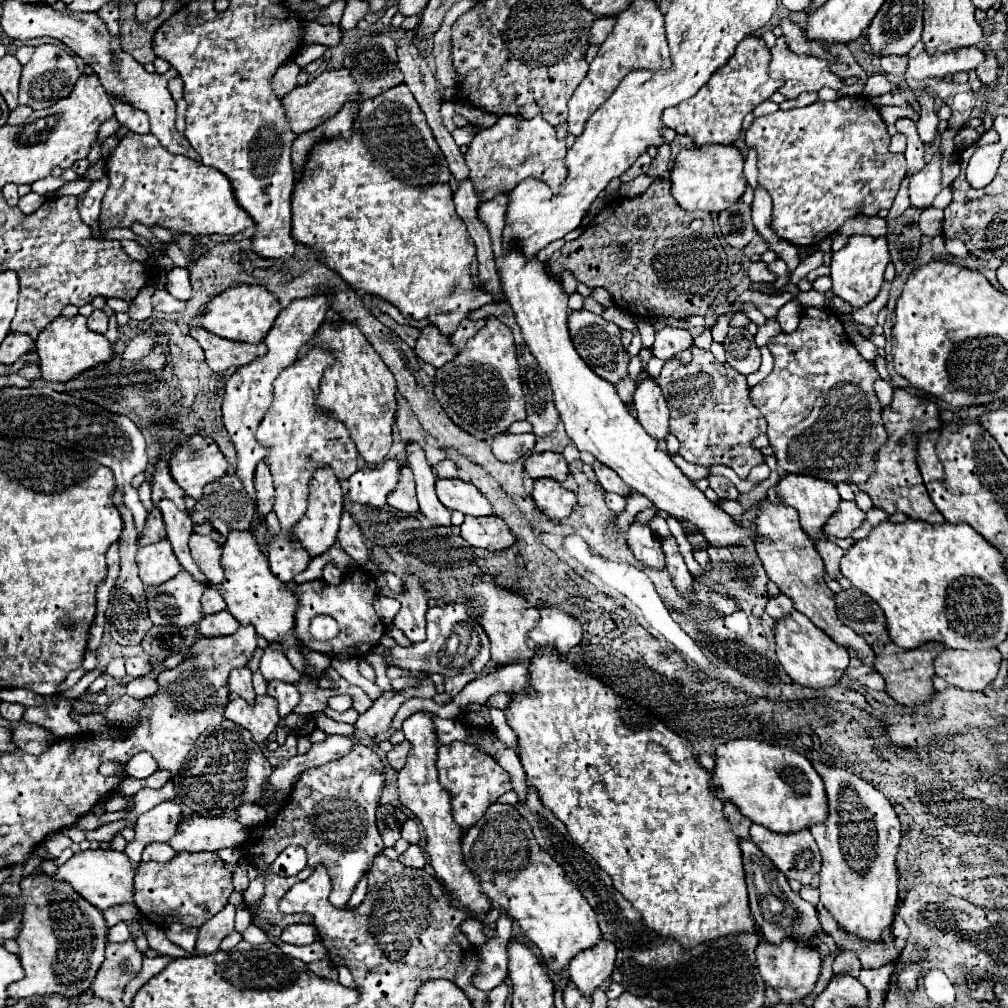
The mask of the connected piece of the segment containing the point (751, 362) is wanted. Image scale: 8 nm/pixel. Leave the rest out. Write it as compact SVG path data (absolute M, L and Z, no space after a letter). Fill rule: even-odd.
M730 329L726 339L726 363L742 375L750 375L760 367L760 349L746 333L746 329Z

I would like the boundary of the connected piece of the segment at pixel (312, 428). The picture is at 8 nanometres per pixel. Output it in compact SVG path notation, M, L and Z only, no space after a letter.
M316 343L302 359L284 369L284 373L280 373L280 377L274 381L274 401L260 421L260 429L256 431L256 439L270 449L264 461L274 477L274 513L280 519L284 535L290 535L292 527L306 513L308 483L316 469L332 467L337 478L346 481L358 468L358 451L348 435L348 429L314 409L316 395L320 393L320 379L328 365L334 365L332 351Z

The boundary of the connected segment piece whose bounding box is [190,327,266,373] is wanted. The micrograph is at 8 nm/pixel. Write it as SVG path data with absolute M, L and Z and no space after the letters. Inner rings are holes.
M196 327L190 329L190 335L200 343L200 347L206 353L206 363L212 371L216 373L224 373L230 367L242 367L248 365L252 361L256 361L258 357L262 357L262 353L266 351L264 343L236 343L236 341L226 341L220 337L212 337L210 331Z

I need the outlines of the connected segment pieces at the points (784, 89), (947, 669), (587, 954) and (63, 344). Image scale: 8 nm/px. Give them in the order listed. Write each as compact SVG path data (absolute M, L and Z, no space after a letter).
M778 37L772 51L772 71L780 71L784 75L784 85L778 89L786 99L796 99L804 91L820 91L822 87L838 89L841 96L856 96L863 92L860 82L848 86L836 77L826 61L820 61L812 55L796 55L788 49L786 37Z
M944 649L934 659L934 669L938 677L954 687L966 691L982 691L996 679L1000 663L1002 655L998 649Z
M600 939L592 949L580 951L568 965L570 979L576 987L590 997L614 971L616 945L608 939Z
M76 315L72 319L58 317L56 321L52 321L38 335L36 347L38 347L42 377L46 381L56 381L56 383L66 383L66 381L78 377L80 373L114 359L114 349L112 349L110 341L100 333L92 333L86 327L86 317L82 317L82 315Z

